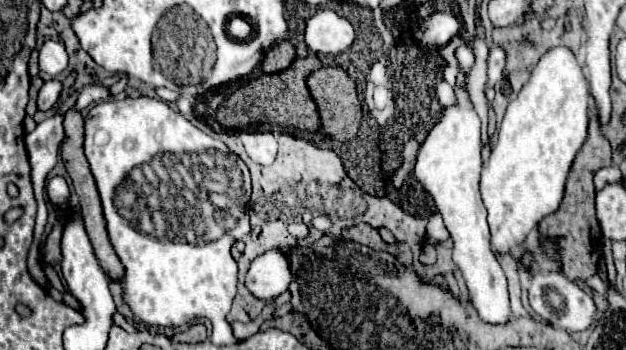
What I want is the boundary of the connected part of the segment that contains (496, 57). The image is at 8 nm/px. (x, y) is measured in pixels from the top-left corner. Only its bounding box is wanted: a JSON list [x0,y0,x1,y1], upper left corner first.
[488,48,506,88]

